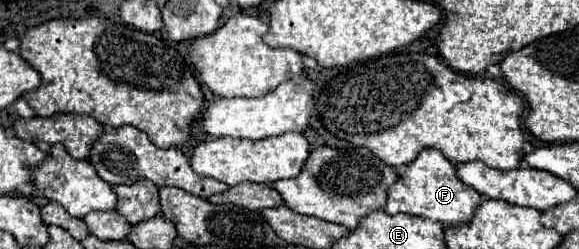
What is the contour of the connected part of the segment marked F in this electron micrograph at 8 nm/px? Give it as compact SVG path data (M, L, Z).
M427 149L419 153L419 157L407 165L407 169L399 175L399 181L389 187L389 201L385 205L385 213L397 215L397 213L411 213L429 217L435 221L441 221L443 225L463 225L473 219L473 213L481 205L483 197L473 187L465 185L457 173L455 165L441 155L437 149Z

